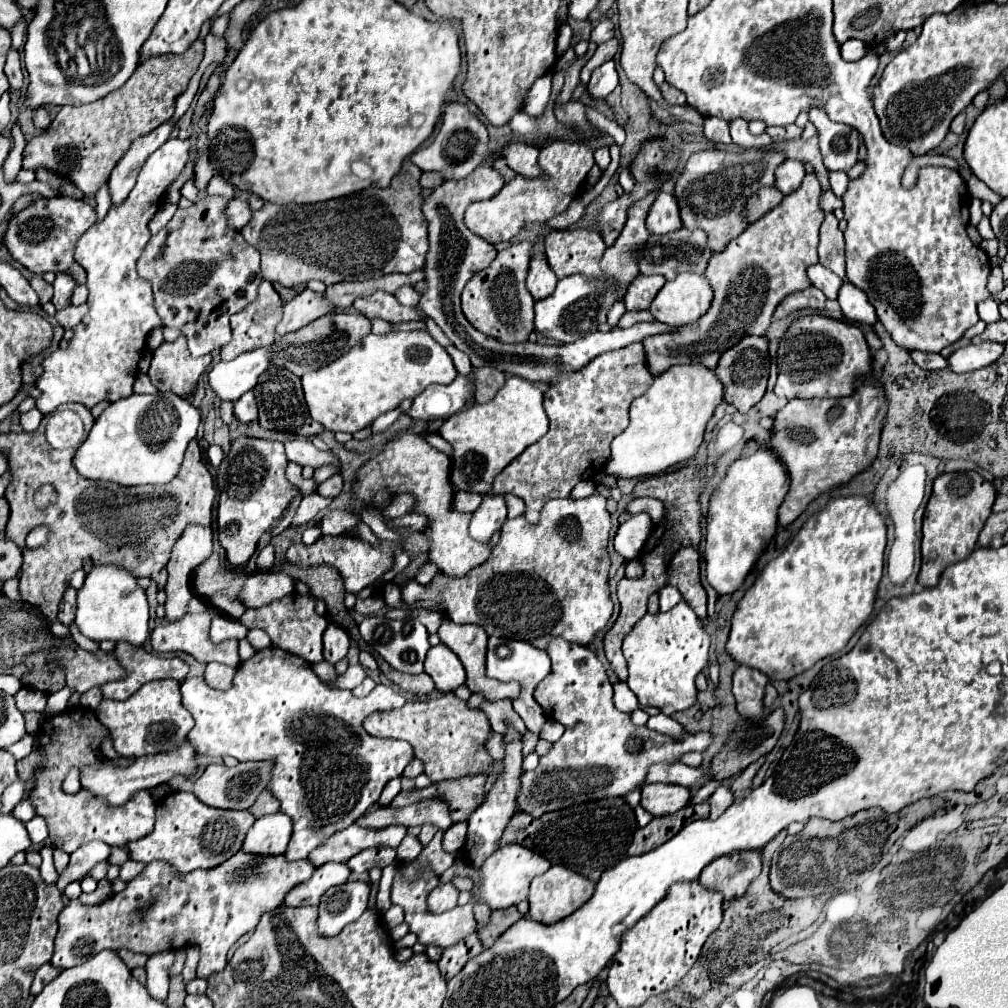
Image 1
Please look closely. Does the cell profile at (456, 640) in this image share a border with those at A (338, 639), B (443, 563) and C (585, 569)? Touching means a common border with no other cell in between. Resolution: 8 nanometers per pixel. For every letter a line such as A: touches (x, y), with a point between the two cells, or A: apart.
A: apart
B: apart
C: touches (469, 623)

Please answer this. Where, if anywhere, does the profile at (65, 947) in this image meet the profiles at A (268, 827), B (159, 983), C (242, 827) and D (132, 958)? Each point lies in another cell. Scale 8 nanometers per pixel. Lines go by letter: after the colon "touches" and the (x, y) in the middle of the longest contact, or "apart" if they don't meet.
A: touches (261, 854)
B: touches (161, 951)
C: touches (193, 870)
D: touches (133, 951)

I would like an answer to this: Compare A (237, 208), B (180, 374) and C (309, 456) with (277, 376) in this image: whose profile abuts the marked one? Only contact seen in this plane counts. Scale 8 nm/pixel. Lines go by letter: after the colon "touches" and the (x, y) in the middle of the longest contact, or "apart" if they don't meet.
A: apart
B: apart
C: touches (301, 436)

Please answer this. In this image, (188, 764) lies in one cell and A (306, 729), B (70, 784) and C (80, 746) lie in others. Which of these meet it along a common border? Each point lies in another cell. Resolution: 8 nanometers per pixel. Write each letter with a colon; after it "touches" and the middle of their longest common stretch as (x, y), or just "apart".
A: touches (192, 746)
B: touches (79, 779)
C: touches (107, 802)

